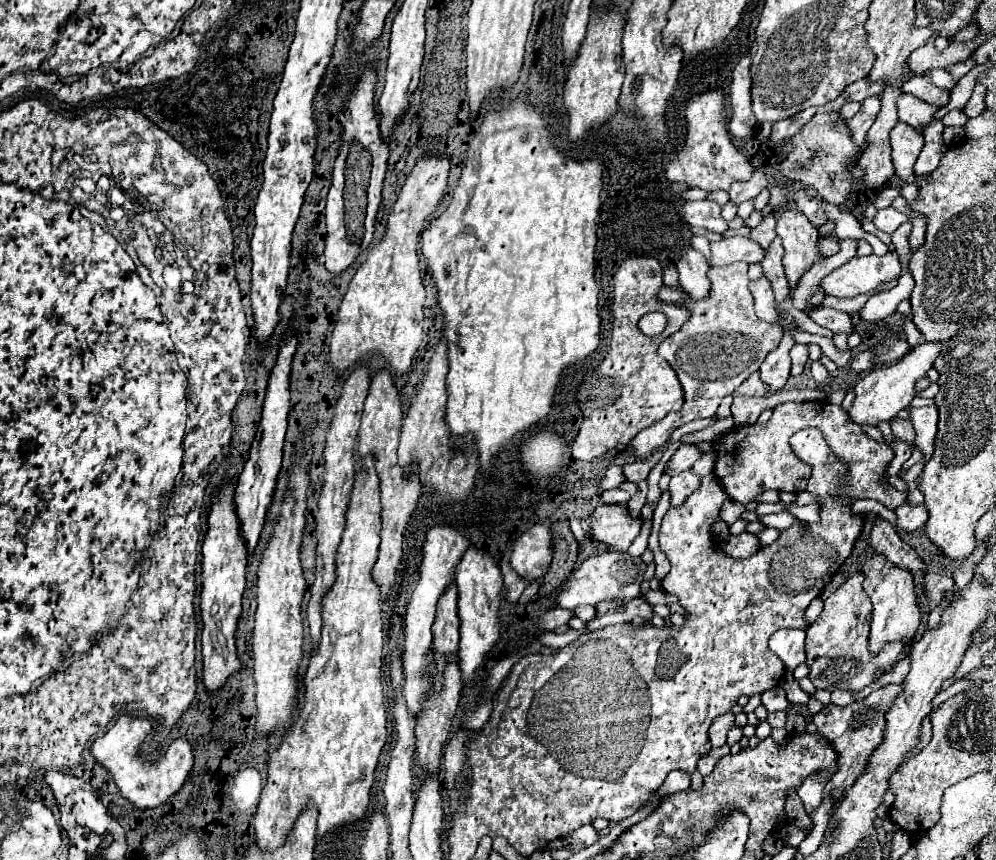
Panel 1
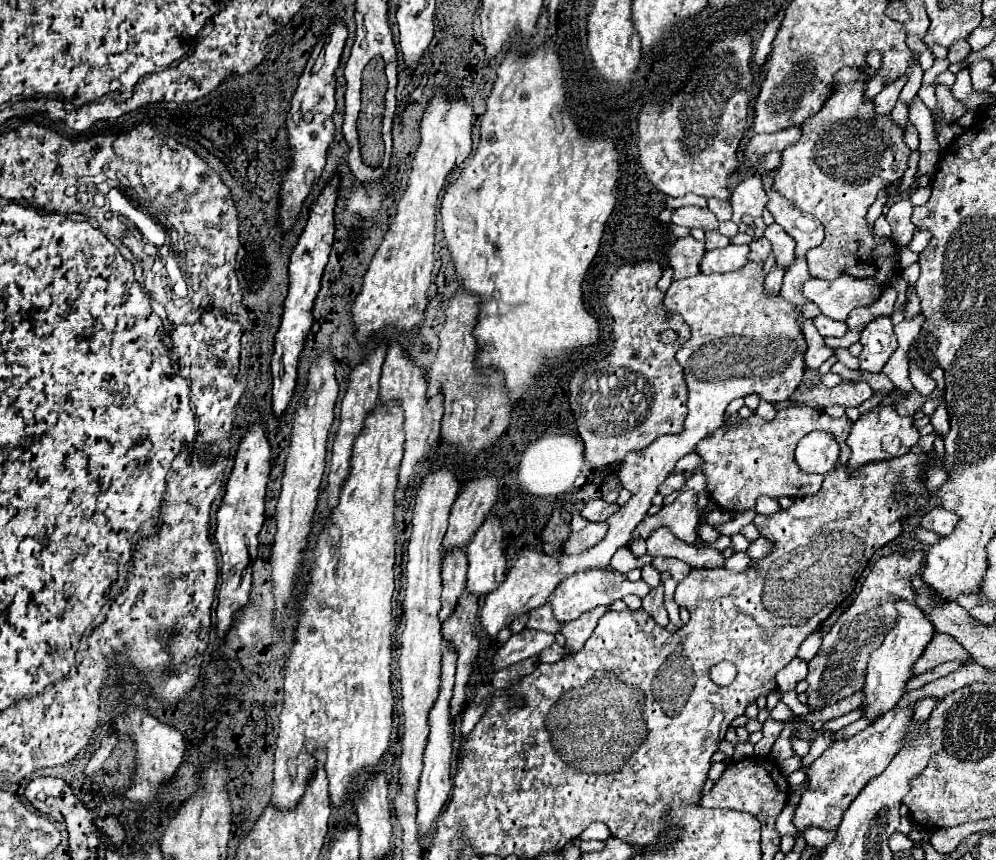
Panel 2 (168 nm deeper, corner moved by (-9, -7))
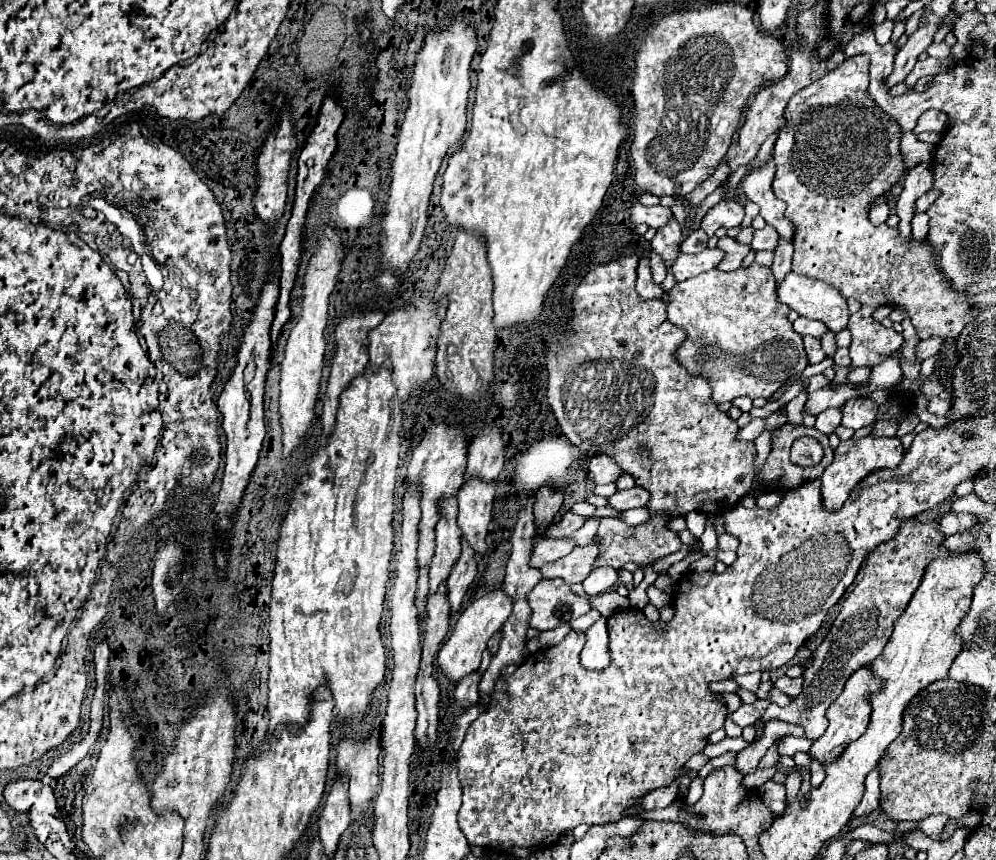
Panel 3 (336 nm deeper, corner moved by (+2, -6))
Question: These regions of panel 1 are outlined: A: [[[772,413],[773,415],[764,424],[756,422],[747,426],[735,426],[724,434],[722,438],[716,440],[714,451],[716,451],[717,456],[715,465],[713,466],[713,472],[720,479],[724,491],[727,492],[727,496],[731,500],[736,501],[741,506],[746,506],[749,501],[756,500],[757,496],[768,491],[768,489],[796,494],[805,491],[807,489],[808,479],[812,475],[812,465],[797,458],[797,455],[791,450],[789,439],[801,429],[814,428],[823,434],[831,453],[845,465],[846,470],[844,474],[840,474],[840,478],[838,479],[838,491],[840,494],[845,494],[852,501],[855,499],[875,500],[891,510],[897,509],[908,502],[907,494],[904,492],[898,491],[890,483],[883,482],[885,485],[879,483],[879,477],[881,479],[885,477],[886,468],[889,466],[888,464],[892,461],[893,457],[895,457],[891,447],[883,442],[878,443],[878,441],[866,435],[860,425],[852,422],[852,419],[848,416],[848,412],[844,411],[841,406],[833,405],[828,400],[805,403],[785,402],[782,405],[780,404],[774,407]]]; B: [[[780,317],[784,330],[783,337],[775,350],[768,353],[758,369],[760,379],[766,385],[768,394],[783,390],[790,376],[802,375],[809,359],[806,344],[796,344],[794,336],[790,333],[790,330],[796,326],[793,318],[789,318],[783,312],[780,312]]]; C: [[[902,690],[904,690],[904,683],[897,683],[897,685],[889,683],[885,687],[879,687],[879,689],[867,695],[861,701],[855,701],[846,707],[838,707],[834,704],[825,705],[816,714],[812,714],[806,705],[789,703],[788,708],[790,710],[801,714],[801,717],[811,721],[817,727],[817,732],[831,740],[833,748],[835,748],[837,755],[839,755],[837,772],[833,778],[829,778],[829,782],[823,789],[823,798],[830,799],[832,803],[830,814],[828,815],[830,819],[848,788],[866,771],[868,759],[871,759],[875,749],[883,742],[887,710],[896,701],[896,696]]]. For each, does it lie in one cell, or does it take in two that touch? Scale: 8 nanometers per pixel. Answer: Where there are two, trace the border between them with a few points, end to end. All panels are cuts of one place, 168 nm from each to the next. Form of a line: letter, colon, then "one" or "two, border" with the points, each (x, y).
A: one
B: two, border (796, 344), (789, 351), (790, 375)
C: one

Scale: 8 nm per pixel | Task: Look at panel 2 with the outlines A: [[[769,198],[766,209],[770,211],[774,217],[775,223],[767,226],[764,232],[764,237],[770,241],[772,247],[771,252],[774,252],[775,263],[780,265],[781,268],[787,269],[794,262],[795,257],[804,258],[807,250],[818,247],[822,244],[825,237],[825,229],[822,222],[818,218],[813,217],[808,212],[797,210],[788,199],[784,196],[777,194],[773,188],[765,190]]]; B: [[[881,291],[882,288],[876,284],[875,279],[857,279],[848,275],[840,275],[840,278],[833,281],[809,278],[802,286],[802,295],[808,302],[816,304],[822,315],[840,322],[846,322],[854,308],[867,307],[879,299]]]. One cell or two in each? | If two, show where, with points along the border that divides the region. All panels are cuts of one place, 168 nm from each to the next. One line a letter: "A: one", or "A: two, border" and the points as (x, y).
A: two, border (775, 223), (792, 238), (795, 256)
B: one

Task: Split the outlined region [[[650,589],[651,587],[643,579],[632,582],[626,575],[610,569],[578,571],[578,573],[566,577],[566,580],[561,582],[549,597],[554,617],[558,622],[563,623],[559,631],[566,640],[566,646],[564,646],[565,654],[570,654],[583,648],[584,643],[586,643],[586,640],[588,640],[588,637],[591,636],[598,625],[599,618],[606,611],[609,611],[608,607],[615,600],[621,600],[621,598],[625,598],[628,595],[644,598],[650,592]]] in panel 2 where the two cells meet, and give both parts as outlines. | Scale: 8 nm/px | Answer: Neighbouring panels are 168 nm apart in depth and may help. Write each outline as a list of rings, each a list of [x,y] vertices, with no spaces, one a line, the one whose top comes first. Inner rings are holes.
[[[591,569],[588,571],[578,571],[578,573],[572,574],[566,577],[564,582],[561,582],[558,587],[552,592],[549,597],[551,611],[554,614],[556,620],[560,623],[572,622],[577,618],[580,618],[584,612],[589,612],[597,606],[609,607],[615,600],[621,600],[628,595],[635,595],[638,598],[644,598],[651,587],[641,579],[630,581],[626,575],[615,572],[610,569]]]
[[[597,606],[597,608],[593,608],[589,612],[584,612],[580,618],[572,622],[563,623],[559,631],[566,640],[565,654],[570,654],[583,648],[584,643],[586,643],[586,640],[598,625],[599,618],[606,611],[609,611],[608,607]]]

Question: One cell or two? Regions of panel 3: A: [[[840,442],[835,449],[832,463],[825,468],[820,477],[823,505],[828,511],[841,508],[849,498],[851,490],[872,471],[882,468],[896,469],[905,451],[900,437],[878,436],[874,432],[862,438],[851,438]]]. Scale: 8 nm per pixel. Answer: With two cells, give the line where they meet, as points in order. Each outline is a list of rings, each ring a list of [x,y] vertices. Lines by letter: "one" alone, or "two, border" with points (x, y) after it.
A: one

